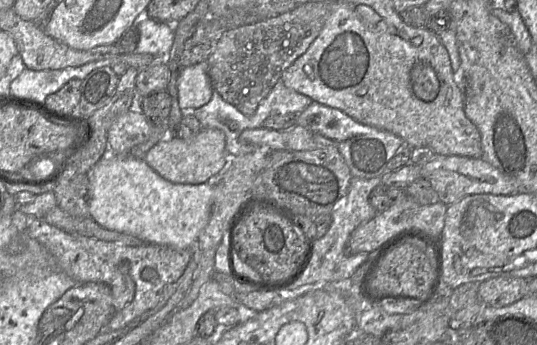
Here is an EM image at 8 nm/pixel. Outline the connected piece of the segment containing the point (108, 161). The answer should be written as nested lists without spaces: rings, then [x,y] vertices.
[[[104,155],[87,173],[90,217],[109,230],[129,234],[145,244],[191,249],[207,226],[215,183],[175,184],[163,179],[143,158]]]

